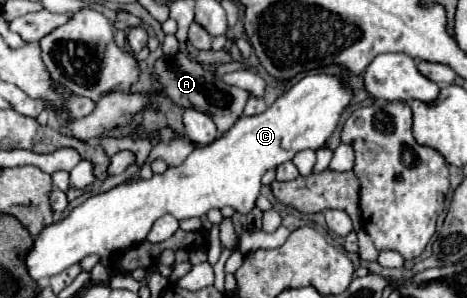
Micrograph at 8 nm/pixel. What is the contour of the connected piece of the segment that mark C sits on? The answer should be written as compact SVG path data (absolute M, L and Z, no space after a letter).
M307 75L301 81L297 81L289 91L285 91L281 97L275 99L267 111L253 117L241 117L221 139L215 139L213 143L205 147L195 147L191 155L177 167L169 167L163 175L153 175L151 179L139 179L139 181L127 181L121 183L105 193L89 197L85 203L75 207L65 219L51 223L41 229L37 235L33 247L29 249L25 257L27 273L33 281L39 281L43 277L53 277L67 267L79 263L87 255L99 255L100 258L109 257L114 253L124 252L127 247L133 247L135 243L141 243L155 219L159 219L163 213L171 213L177 219L191 219L201 217L209 209L221 209L225 205L233 207L237 213L247 215L255 207L255 199L259 197L261 189L261 177L269 171L279 167L285 161L291 161L295 153L303 149L319 149L325 145L325 141L331 137L339 123L339 115L349 105L353 97L351 87L345 87L337 75Z

